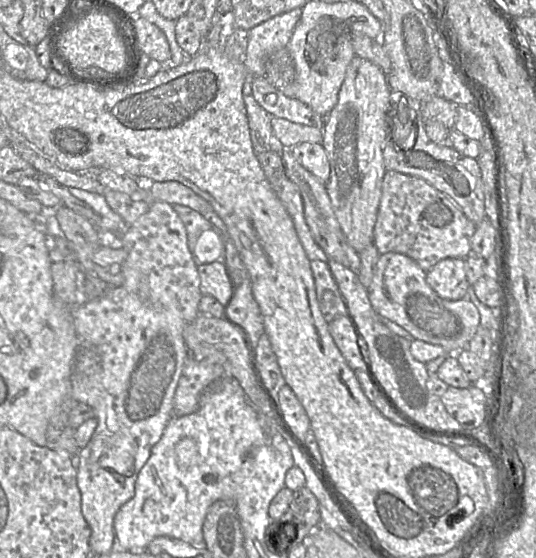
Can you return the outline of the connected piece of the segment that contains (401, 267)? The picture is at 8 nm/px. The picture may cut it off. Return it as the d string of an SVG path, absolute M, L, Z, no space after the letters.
M389 252L379 256L368 297L381 317L395 322L414 339L439 345L446 352L468 350L480 325L479 311L471 301L450 301L438 296L427 284L426 272L412 258L401 253Z

